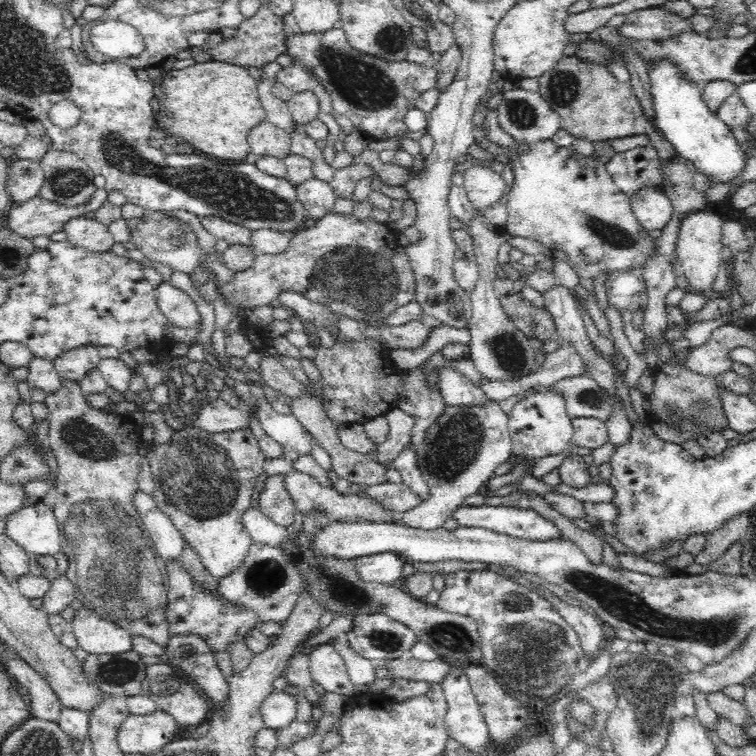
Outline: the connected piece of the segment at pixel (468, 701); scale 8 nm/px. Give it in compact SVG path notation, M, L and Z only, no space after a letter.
M456 665L440 682L447 698L445 723L449 738L478 754L488 746L489 730L469 685L467 672L464 667Z

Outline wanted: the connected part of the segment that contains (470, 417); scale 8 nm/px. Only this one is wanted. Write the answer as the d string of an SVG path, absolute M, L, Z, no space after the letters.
M488 399L481 407L446 406L435 423L427 428L423 441L415 447L418 467L428 483L430 498L416 508L400 514L400 525L423 530L444 527L450 520L449 516L462 507L466 496L486 492L486 484L494 476L494 469L506 462L513 453L507 427L508 415L498 403Z

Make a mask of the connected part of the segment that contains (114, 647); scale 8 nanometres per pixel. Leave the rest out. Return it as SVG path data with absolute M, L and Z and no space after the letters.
M80 607L75 611L71 626L76 636L78 646L88 654L120 654L120 652L128 652L133 650L132 635L128 630L117 626L116 623L103 619L94 614L93 610L88 607Z

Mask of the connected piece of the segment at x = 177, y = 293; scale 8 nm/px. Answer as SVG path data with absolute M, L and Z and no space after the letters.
M161 281L157 286L157 306L168 317L175 328L188 328L200 324L202 317L198 313L196 302L170 281Z

